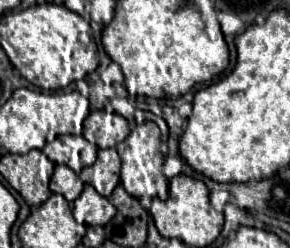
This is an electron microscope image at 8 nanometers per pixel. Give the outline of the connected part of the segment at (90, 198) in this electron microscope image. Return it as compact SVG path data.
M84 186L84 192L74 200L74 218L78 224L106 226L114 214L116 208L92 186Z

